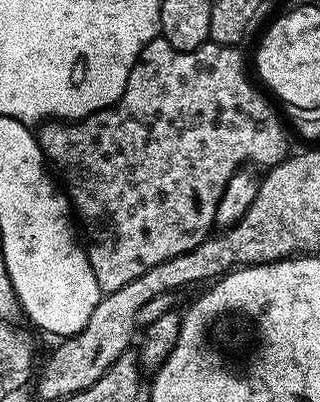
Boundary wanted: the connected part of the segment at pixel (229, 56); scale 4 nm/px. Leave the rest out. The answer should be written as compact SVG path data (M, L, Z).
M162 38L150 40L143 47L137 62L131 68L129 82L125 86L119 101L110 104L107 108L102 108L100 112L84 116L78 122L47 122L38 129L37 135L43 155L54 167L56 164L57 167L63 168L63 176L67 179L65 191L70 199L74 215L78 217L81 224L81 219L83 219L83 224L87 227L85 247L89 262L93 266L93 274L97 278L100 293L106 294L121 290L121 286L133 282L133 278L145 274L145 270L165 262L177 254L188 252L193 246L197 246L201 241L206 240L215 224L217 202L221 198L231 175L239 171L244 162L250 162L252 165L270 166L278 164L288 155L287 136L283 133L283 124L279 121L278 114L271 109L272 101L262 91L259 91L260 93L255 92L250 78L247 77L246 70L243 69L243 56L239 51L238 47L229 44L208 42L201 45L197 50L182 52L173 46L169 46L169 42Z

